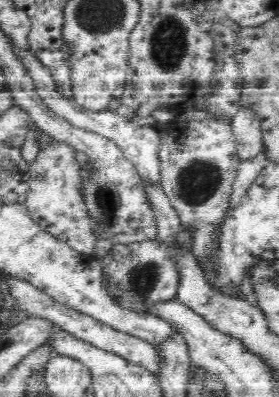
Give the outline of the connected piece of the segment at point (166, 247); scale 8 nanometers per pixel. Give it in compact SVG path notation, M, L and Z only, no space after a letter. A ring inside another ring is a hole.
M182 223L178 233L170 241L146 240L116 244L101 258L103 285L110 297L116 300L120 309L140 315L157 316L157 307L177 299L181 282L181 269L175 260L178 256L194 249L195 223Z

